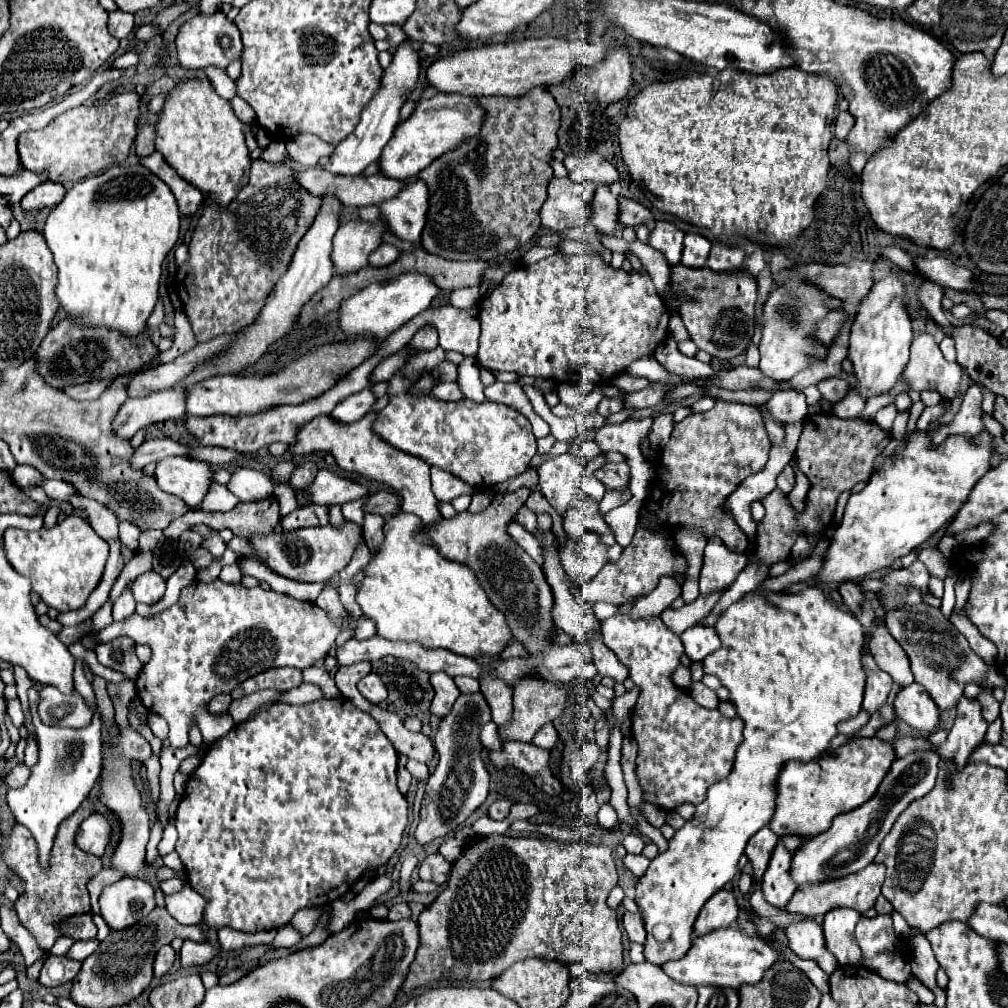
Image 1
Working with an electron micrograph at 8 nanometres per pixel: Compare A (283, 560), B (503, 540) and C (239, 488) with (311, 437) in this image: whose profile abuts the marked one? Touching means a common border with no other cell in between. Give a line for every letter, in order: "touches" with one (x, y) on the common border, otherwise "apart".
A: apart
B: touches (434, 524)
C: apart

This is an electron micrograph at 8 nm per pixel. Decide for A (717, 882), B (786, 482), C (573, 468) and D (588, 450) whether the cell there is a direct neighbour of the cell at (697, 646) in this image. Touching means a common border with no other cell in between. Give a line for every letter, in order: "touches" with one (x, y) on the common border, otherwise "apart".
A: touches (718, 646)
B: apart
C: apart
D: apart

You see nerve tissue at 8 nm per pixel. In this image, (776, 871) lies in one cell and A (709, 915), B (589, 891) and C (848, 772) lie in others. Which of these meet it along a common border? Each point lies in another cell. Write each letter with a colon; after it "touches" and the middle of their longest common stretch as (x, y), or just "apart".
A: apart
B: apart
C: touches (768, 860)

